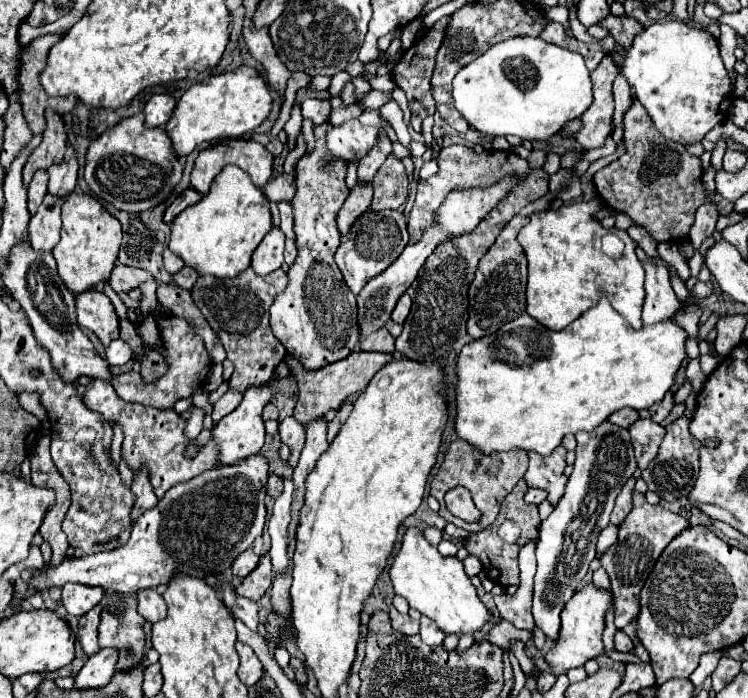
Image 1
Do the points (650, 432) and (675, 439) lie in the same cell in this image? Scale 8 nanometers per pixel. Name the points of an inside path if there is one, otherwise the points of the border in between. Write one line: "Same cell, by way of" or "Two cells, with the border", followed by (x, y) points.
Two cells, with the border (642, 472), (658, 455), (659, 447), (666, 435), (664, 426)

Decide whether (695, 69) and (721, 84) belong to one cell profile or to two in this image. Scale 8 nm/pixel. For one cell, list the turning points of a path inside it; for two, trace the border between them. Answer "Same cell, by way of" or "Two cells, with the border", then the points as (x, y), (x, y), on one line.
Same cell, by way of (708, 80)

